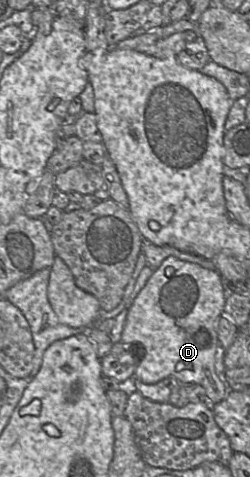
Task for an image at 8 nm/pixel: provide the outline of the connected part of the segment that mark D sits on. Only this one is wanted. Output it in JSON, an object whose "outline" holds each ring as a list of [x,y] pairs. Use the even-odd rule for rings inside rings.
{"outline":[[[167,257],[134,300],[121,334],[122,343],[134,345],[140,351],[134,378],[145,384],[154,384],[174,377],[181,384],[201,385],[214,403],[223,400],[230,388],[223,373],[217,374],[215,354],[219,344],[218,321],[225,303],[222,278],[216,270]]]}

